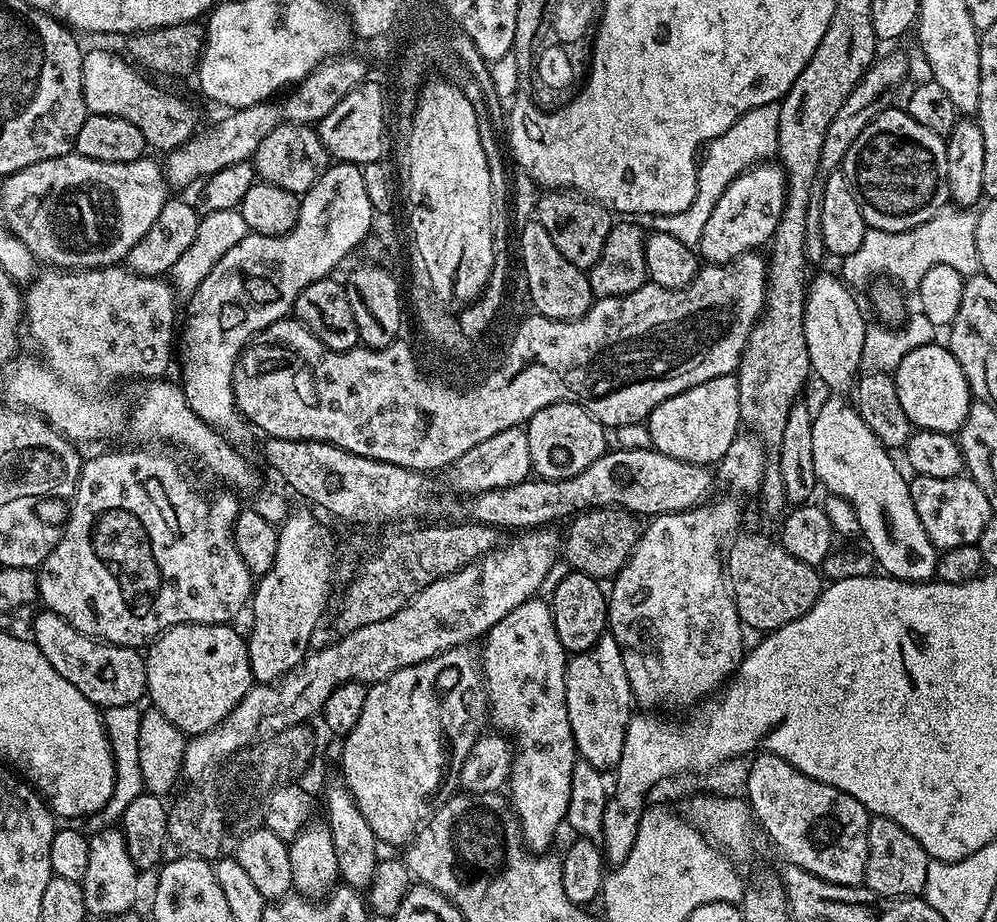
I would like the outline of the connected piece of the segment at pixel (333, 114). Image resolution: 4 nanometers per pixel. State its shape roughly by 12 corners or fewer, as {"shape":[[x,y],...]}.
{"shape":[[350,90],[320,124],[333,161],[363,166],[384,152],[384,92]]}

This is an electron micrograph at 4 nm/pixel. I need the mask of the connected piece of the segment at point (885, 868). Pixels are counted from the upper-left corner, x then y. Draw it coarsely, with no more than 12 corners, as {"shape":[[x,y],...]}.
{"shape":[[885,816],[868,821],[862,881],[878,896],[919,896],[930,857]]}

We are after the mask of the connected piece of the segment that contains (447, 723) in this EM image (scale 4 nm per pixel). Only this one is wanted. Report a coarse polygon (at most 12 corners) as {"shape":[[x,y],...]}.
{"shape":[[468,646],[371,685],[343,783],[407,845],[489,715]]}

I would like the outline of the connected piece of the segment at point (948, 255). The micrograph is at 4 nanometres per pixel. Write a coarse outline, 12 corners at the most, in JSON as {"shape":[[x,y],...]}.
{"shape":[[945,205],[910,230],[869,229],[841,279],[916,290],[932,267],[981,271],[977,215]]}

